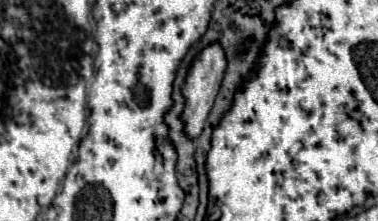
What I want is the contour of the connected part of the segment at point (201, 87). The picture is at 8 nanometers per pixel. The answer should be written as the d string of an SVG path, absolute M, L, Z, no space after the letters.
M213 43L211 47L203 49L197 55L189 71L187 83L183 87L183 95L187 99L183 121L185 121L185 133L189 137L197 137L203 131L203 123L213 107L225 67L227 61L223 49L217 43Z

